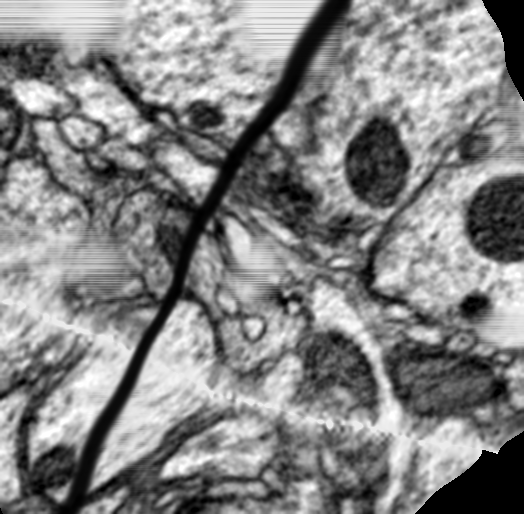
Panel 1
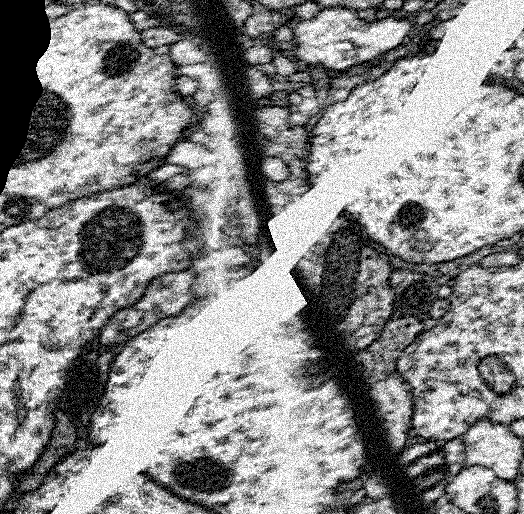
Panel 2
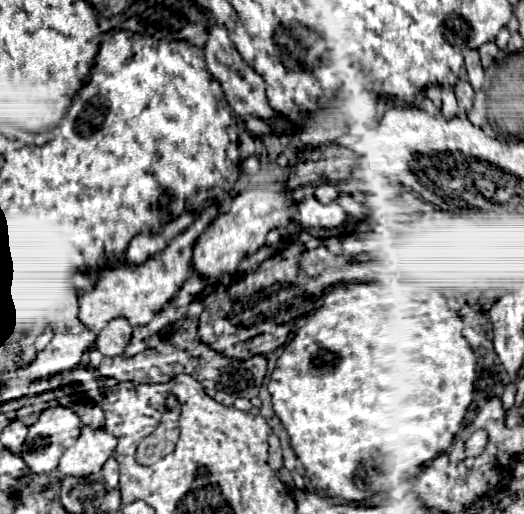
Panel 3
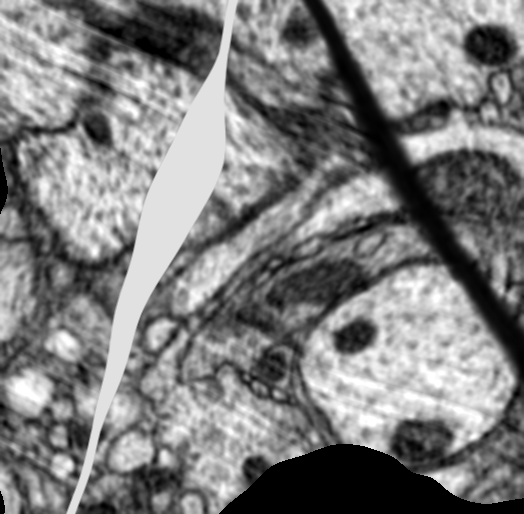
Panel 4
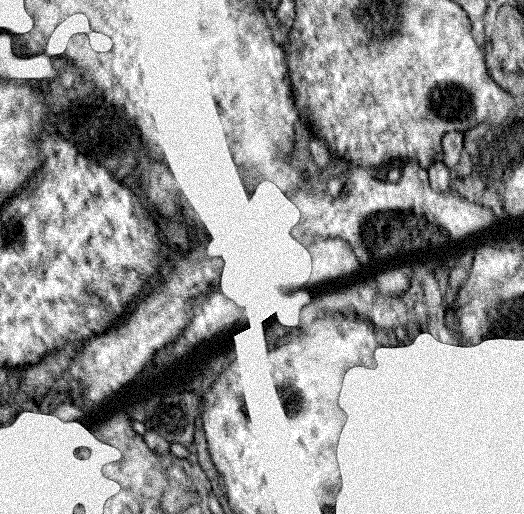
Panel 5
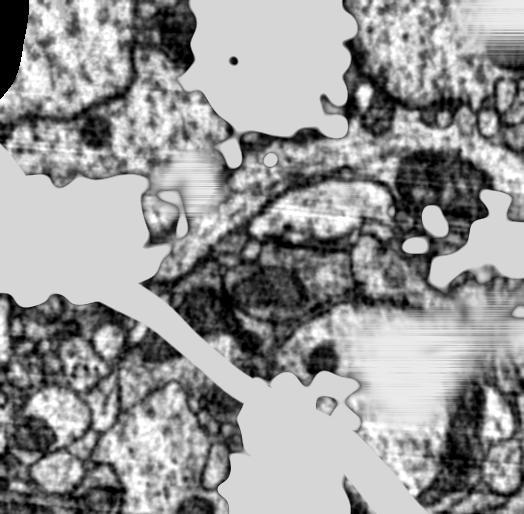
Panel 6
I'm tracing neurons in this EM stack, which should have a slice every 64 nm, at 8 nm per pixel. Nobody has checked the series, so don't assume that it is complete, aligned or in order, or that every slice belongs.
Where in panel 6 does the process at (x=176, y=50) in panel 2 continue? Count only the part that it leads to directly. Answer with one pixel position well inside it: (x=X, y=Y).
(x=489, y=123)

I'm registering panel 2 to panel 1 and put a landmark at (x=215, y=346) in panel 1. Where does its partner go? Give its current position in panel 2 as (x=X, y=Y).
(x=314, y=142)

